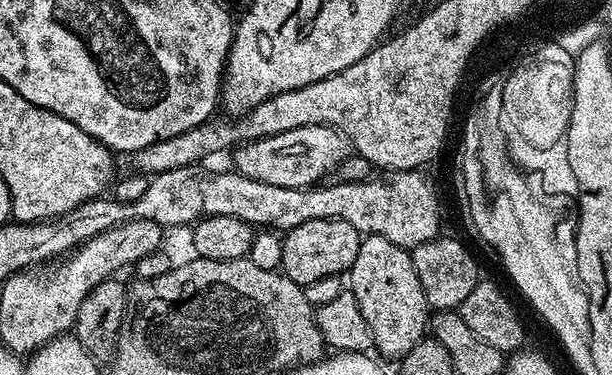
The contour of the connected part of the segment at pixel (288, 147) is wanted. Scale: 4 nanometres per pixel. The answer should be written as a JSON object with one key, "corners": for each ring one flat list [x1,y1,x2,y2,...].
{"corners":[[307,125,298,127,294,131,282,131,273,137,263,137,261,141,247,142,235,150,235,172,246,175,250,179,258,179,258,183,274,183,274,187,294,187,306,189,309,185,323,182,327,175,335,174,336,168,350,156,353,156,352,144,348,136,339,129,329,125]]}

